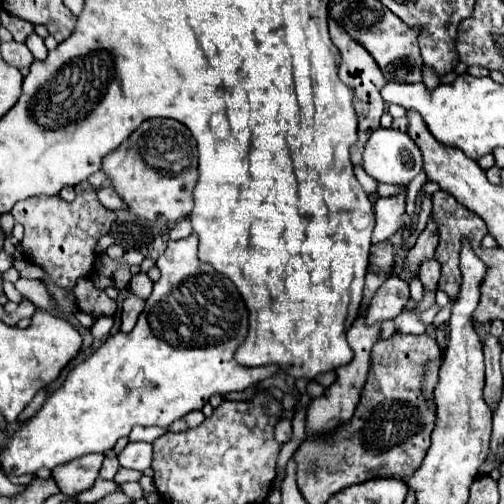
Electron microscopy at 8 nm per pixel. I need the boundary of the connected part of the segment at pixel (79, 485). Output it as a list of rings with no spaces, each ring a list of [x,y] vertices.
[[[89,453],[89,455],[77,457],[69,463],[57,465],[51,473],[53,473],[53,479],[55,479],[59,491],[73,497],[85,489],[91,489],[91,485],[95,483],[95,479],[99,475],[99,467],[101,467],[103,459],[105,459],[105,455]]]

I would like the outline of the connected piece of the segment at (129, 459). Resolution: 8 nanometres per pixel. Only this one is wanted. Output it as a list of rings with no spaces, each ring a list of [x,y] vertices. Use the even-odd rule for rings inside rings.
[[[129,443],[119,453],[119,465],[125,469],[145,471],[151,467],[153,461],[153,445],[151,443]]]

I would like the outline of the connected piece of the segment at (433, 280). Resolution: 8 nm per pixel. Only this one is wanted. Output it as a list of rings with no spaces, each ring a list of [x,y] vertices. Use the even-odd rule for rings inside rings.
[[[435,259],[423,261],[423,265],[419,267],[419,279],[423,281],[423,285],[427,289],[435,291],[439,277],[441,277],[441,265],[439,265],[439,261],[435,261]]]

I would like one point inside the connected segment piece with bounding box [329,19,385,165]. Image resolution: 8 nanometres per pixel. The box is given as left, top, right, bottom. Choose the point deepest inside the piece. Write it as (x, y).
(357, 70)

